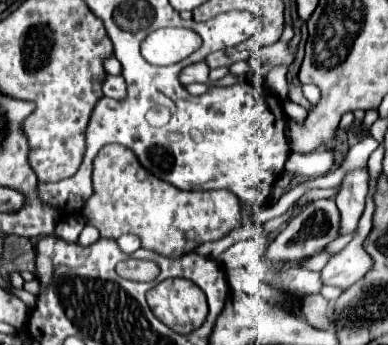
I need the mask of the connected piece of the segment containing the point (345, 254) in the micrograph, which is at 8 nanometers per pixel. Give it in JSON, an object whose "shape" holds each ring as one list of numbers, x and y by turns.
{"shape":[[360,223,354,239,338,255,330,257,328,263,324,265,324,269,320,271,322,285,348,289,350,285,354,285,354,281,362,279,368,273,372,261,366,255,366,251,362,249,364,235,368,235,368,225]]}

